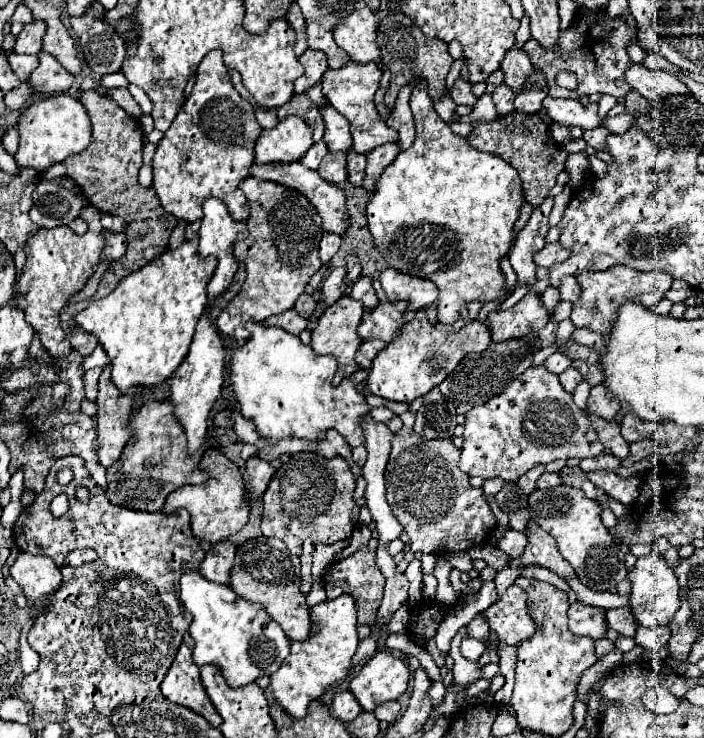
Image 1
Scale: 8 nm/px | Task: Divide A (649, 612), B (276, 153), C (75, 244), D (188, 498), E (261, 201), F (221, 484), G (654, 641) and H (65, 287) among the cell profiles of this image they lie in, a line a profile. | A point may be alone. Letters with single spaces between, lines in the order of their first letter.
A
B
C H
D F
E
G

